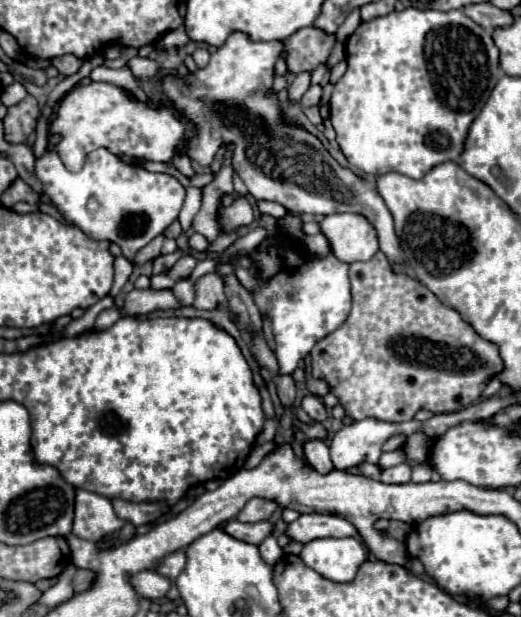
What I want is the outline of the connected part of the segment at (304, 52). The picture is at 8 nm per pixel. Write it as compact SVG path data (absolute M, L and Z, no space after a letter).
M308 26L292 34L284 42L284 52L288 58L290 72L314 70L320 62L326 62L334 48L334 36L322 34L322 30Z

